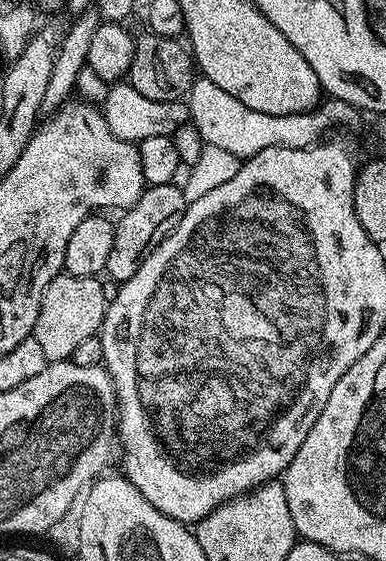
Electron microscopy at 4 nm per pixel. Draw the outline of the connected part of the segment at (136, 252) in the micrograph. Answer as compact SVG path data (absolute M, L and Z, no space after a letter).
M176 183L146 187L139 199L120 213L121 221L116 221L113 230L111 254L107 254L106 277L110 276L116 282L130 280L135 270L139 270L141 261L176 230L187 207L187 196L177 187Z

